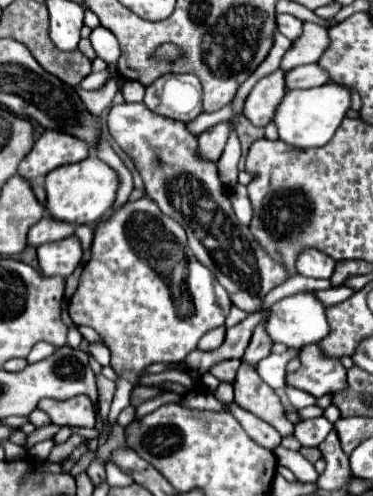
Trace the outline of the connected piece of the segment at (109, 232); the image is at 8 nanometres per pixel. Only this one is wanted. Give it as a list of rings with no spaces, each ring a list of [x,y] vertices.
[[[152,199],[126,201],[122,207],[112,209],[110,217],[96,225],[90,251],[92,255],[84,265],[80,285],[70,299],[70,317],[76,325],[92,327],[112,353],[110,367],[118,375],[110,407],[110,421],[114,423],[118,413],[130,405],[130,393],[144,377],[148,365],[186,359],[186,355],[198,347],[198,341],[206,331],[224,325],[232,302],[227,291],[216,282],[214,273],[194,259],[182,227],[162,215]]]

